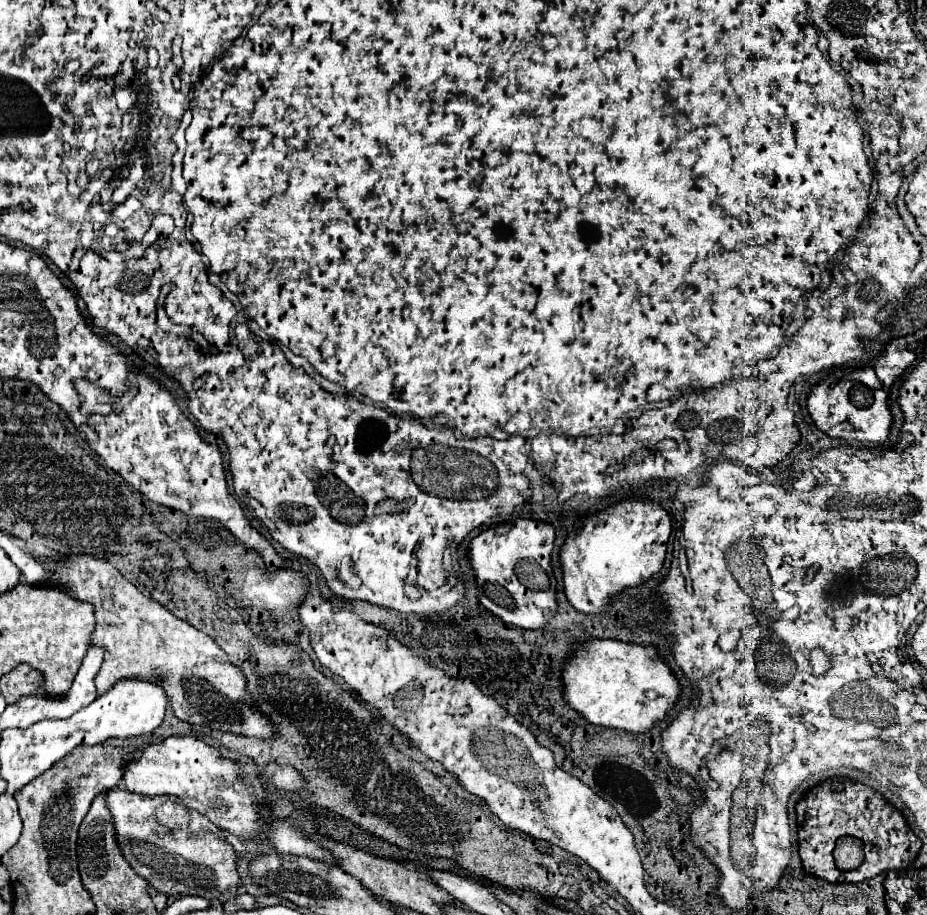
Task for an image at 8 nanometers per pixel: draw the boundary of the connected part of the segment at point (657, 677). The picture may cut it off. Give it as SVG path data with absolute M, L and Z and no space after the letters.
M588 639L584 647L572 657L572 661L566 665L566 671L562 673L564 679L564 699L572 709L580 711L584 719L588 719L594 725L602 727L614 727L628 733L650 733L656 723L668 717L668 713L676 705L676 675L668 667L668 663L650 663L658 657L658 649L654 645L646 643L632 643L632 641L620 641L620 639Z

